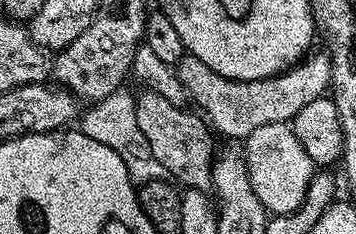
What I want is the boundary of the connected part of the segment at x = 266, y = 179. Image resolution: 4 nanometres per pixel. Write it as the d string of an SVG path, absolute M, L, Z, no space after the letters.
M288 124L258 126L258 130L243 141L242 155L250 174L250 186L265 210L284 216L302 206L302 198L306 198L306 190L314 175L314 165Z

